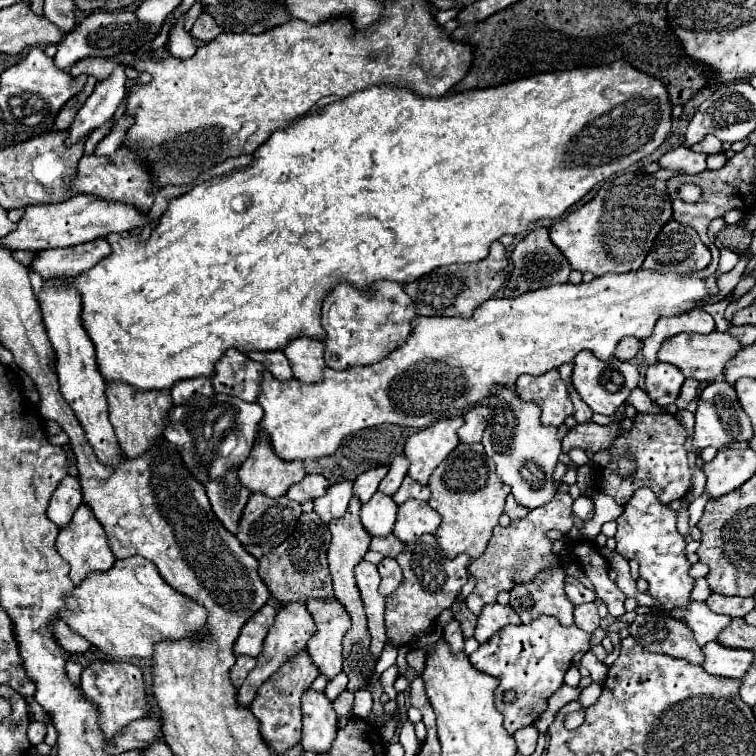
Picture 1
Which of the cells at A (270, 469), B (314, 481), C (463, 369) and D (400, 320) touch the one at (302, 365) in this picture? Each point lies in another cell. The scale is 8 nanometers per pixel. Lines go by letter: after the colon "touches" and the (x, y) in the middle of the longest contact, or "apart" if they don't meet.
A: apart
B: apart
C: touches (314, 382)
D: touches (324, 354)

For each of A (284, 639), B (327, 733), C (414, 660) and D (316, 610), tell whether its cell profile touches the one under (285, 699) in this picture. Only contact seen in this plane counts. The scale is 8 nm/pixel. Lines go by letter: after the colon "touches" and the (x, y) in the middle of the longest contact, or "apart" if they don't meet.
A: touches (273, 674)
B: touches (302, 715)
C: apart
D: touches (313, 662)

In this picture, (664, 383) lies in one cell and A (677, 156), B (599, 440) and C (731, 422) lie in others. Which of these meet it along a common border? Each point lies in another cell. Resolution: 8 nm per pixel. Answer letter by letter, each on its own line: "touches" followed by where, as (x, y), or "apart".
A: apart
B: apart
C: apart

